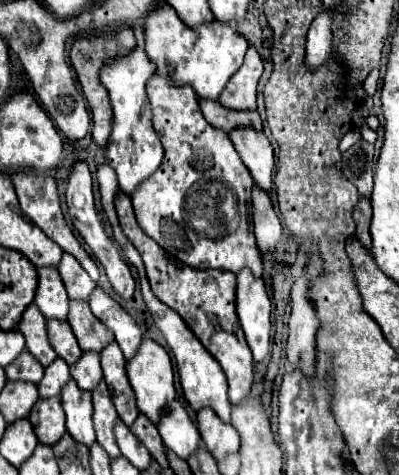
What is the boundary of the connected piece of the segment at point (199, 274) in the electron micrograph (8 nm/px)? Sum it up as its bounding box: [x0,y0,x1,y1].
[116,190,254,404]

